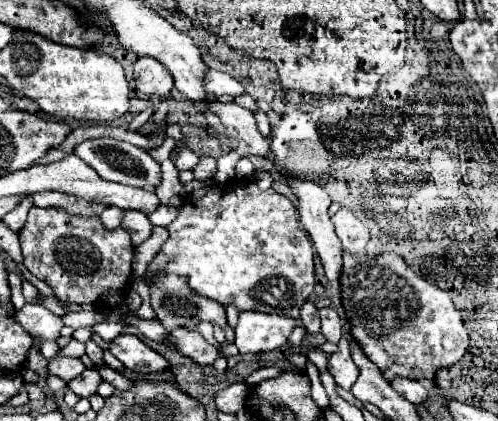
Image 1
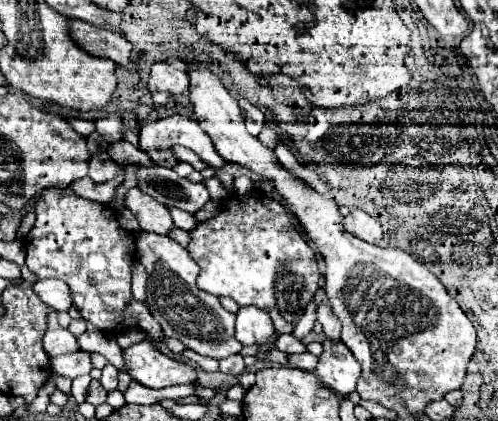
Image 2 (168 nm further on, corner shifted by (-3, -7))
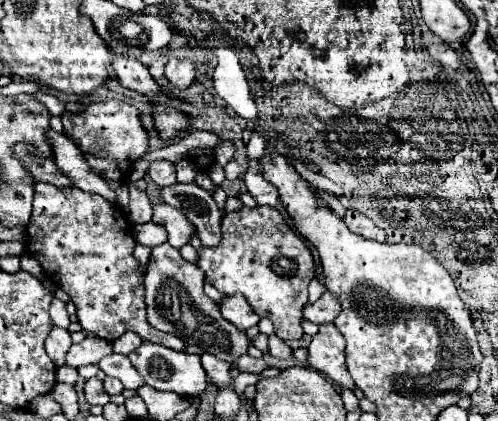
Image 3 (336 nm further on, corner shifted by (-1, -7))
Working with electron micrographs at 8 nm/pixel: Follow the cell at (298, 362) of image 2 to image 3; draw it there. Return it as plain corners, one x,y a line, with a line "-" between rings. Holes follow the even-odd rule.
276,335
270,337
268,347
270,347
270,355
276,357
276,359
292,359
292,357
294,357
294,355
292,355
292,349
290,349
280,337
276,337

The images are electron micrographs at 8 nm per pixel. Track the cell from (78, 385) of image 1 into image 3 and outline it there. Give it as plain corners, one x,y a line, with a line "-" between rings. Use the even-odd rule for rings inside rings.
92,377
92,379
86,381
86,385
84,385
84,397
86,397
86,401
90,405
106,405
110,401
110,395
104,391
102,381
96,379
96,377

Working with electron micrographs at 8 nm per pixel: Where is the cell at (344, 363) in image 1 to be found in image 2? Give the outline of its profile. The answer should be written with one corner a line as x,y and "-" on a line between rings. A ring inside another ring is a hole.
324,339
322,355
318,357
318,379
340,395
348,395
356,389
360,365
348,347
340,339

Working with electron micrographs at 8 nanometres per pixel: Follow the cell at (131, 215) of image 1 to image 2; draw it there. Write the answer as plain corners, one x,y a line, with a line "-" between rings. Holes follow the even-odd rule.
142,231
136,237
136,255
148,271
146,305
166,337
180,339
188,349
212,359
224,359
242,351
242,343
234,339
234,313
226,311
218,297
196,287
200,267
184,247
166,235

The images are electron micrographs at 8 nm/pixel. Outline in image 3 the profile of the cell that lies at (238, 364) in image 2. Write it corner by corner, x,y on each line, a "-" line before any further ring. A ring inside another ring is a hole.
242,355
236,359
234,367
240,371
240,373
260,373
262,369
268,367
268,363
264,359
254,359
250,355

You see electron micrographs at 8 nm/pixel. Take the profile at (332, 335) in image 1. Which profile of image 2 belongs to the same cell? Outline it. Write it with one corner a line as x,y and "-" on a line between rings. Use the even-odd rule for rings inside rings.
320,305
318,307
318,321
324,327
324,335
330,339
338,339
340,337
340,321
336,319
334,311
330,305

